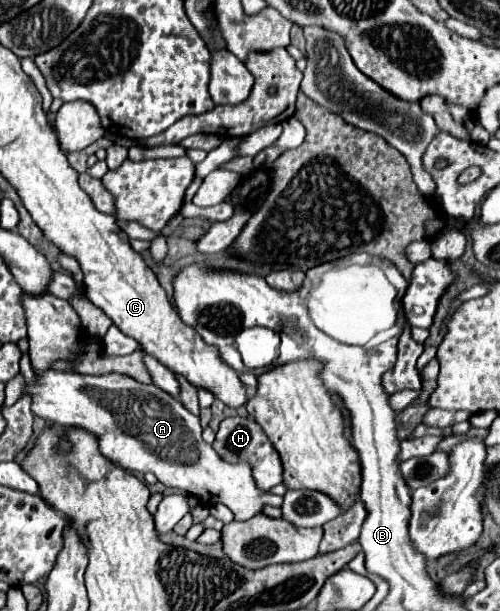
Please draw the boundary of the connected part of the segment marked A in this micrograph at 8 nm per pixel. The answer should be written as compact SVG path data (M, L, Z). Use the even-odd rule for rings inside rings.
M27 353L22 354L20 374L26 377L24 393L32 397L34 415L56 421L62 427L92 431L100 443L100 453L126 471L150 471L166 487L182 489L198 497L204 507L222 503L234 513L236 521L246 521L262 513L264 505L282 505L280 495L258 491L248 463L228 463L220 459L212 445L202 439L200 419L156 385L142 385L118 373L90 377L64 371L46 371L40 381L36 381Z

